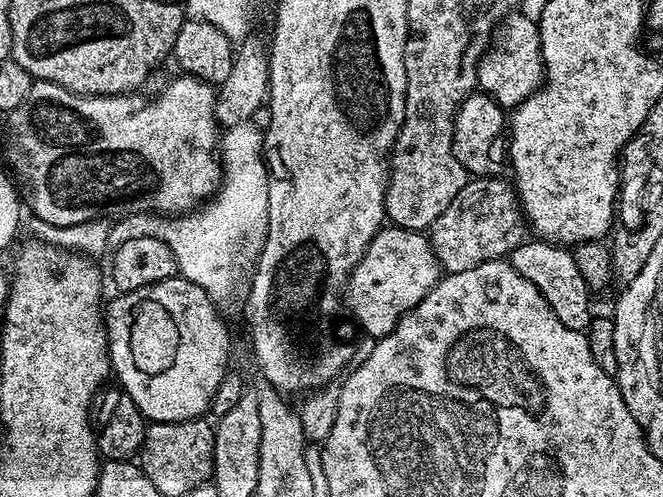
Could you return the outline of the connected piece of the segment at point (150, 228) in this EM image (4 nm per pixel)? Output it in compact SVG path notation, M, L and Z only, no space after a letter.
M244 163L228 165L228 170L222 174L222 181L220 187L217 189L216 194L208 201L205 201L200 207L193 209L190 212L183 213L174 217L163 216L155 213L140 213L138 215L128 215L119 217L116 221L111 223L111 230L106 237L106 242L109 246L122 246L125 242L130 242L132 238L156 238L158 241L164 241L170 246L171 252L174 254L177 273L184 277L184 279L194 282L196 286L201 286L206 290L206 294L212 300L213 304L219 309L230 307L234 302L234 296L240 286L240 280L247 275L249 266L257 259L261 252L262 246L265 244L265 235L268 232L269 224L269 186L268 186L268 170L265 164L257 163Z

